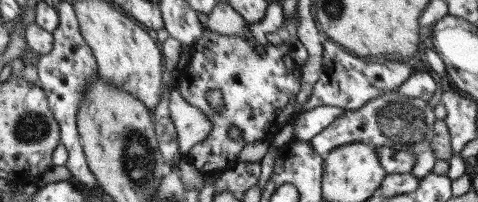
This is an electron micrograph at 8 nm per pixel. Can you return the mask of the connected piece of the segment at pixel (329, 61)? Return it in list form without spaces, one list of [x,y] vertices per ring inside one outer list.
[[[322,40],[322,47],[319,80],[312,87],[308,101],[304,100],[300,106],[304,112],[318,106],[330,106],[348,111],[357,110],[372,98],[398,88],[415,70],[394,58],[386,58],[383,64],[360,60],[332,41]]]

